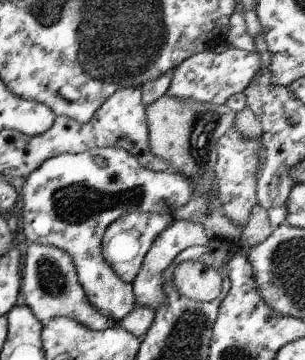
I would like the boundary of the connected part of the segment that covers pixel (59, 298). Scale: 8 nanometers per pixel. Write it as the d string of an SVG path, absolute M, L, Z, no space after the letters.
M29 243L24 258L24 275L22 302L32 310L32 314L40 323L47 324L55 317L74 318L76 322L90 328L90 330L102 331L117 325L110 316L102 314L88 302L87 294L84 294L82 283L76 274L75 262L66 250L60 250L56 246Z

